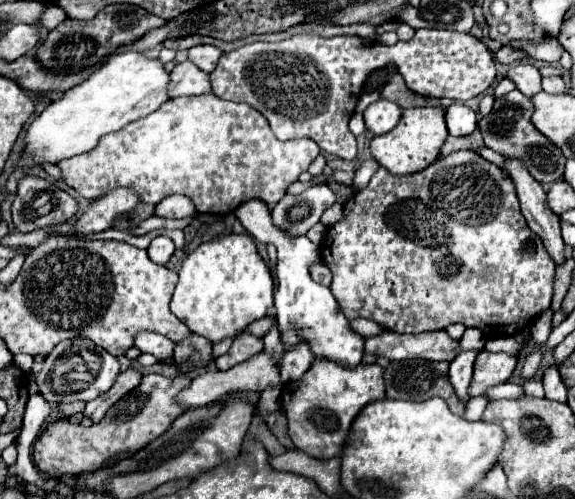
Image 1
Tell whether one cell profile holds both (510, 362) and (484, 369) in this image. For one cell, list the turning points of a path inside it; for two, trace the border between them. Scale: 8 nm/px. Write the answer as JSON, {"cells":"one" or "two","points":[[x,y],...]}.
{"cells":"one","points":[[490,363]]}

